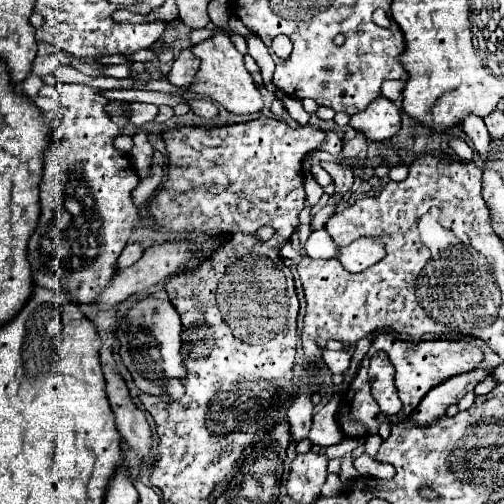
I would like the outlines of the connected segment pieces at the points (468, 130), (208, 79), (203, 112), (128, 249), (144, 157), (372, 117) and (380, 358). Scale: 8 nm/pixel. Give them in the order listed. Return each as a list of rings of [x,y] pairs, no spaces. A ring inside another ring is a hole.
[[[468,115],[460,127],[464,129],[464,133],[472,139],[474,147],[478,149],[478,153],[484,157],[488,153],[488,143],[490,143],[490,135],[486,131],[486,125],[482,119],[478,119],[478,115]]]
[[[214,29],[214,35],[210,39],[202,41],[198,45],[192,45],[192,53],[202,61],[202,65],[194,79],[194,85],[190,85],[190,91],[212,97],[216,103],[220,103],[224,109],[228,109],[232,113],[254,113],[264,107],[262,95],[260,95],[256,83],[252,81],[252,75],[244,67],[244,61],[242,61],[244,55],[238,53],[228,31]]]
[[[194,99],[194,101],[188,101],[190,103],[190,109],[200,115],[200,117],[206,117],[206,119],[216,119],[218,117],[218,107],[206,99]]]
[[[126,245],[126,247],[122,249],[122,255],[118,255],[116,269],[126,269],[126,267],[134,265],[134,263],[142,257],[142,251],[144,251],[142,245]]]
[[[138,131],[134,137],[134,149],[130,151],[130,157],[132,157],[132,165],[134,169],[138,171],[140,177],[148,175],[146,171],[150,169],[150,159],[152,159],[152,145],[148,141],[148,135],[144,131]]]
[[[380,95],[366,111],[354,115],[350,125],[362,131],[370,141],[386,141],[400,129],[400,107]]]
[[[376,353],[370,359],[368,375],[370,375],[370,383],[372,383],[372,395],[378,401],[380,409],[386,417],[397,414],[402,407],[396,387],[394,387],[394,374],[395,369],[384,353]]]

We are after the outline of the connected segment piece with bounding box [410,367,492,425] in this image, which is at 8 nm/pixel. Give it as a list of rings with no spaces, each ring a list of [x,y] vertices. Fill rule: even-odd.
[[[476,367],[474,371],[468,371],[466,375],[456,375],[456,377],[450,377],[446,381],[442,381],[438,387],[430,389],[424,395],[422,403],[414,409],[410,419],[414,419],[418,425],[432,423],[434,419],[438,419],[446,413],[448,405],[456,403],[460,397],[470,393],[476,387],[476,383],[484,381],[490,373],[492,373],[492,369]]]

